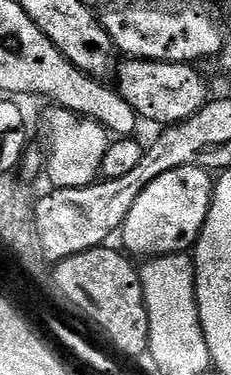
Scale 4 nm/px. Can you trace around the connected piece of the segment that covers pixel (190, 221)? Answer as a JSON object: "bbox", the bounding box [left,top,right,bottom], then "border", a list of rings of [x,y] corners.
{"bbox":[121,165,213,259],"border":[[[190,165],[165,171],[161,179],[153,179],[153,183],[137,195],[137,203],[133,203],[133,211],[129,211],[121,230],[122,248],[142,259],[186,254],[201,235],[211,210],[212,192],[213,177],[206,169]]]}

